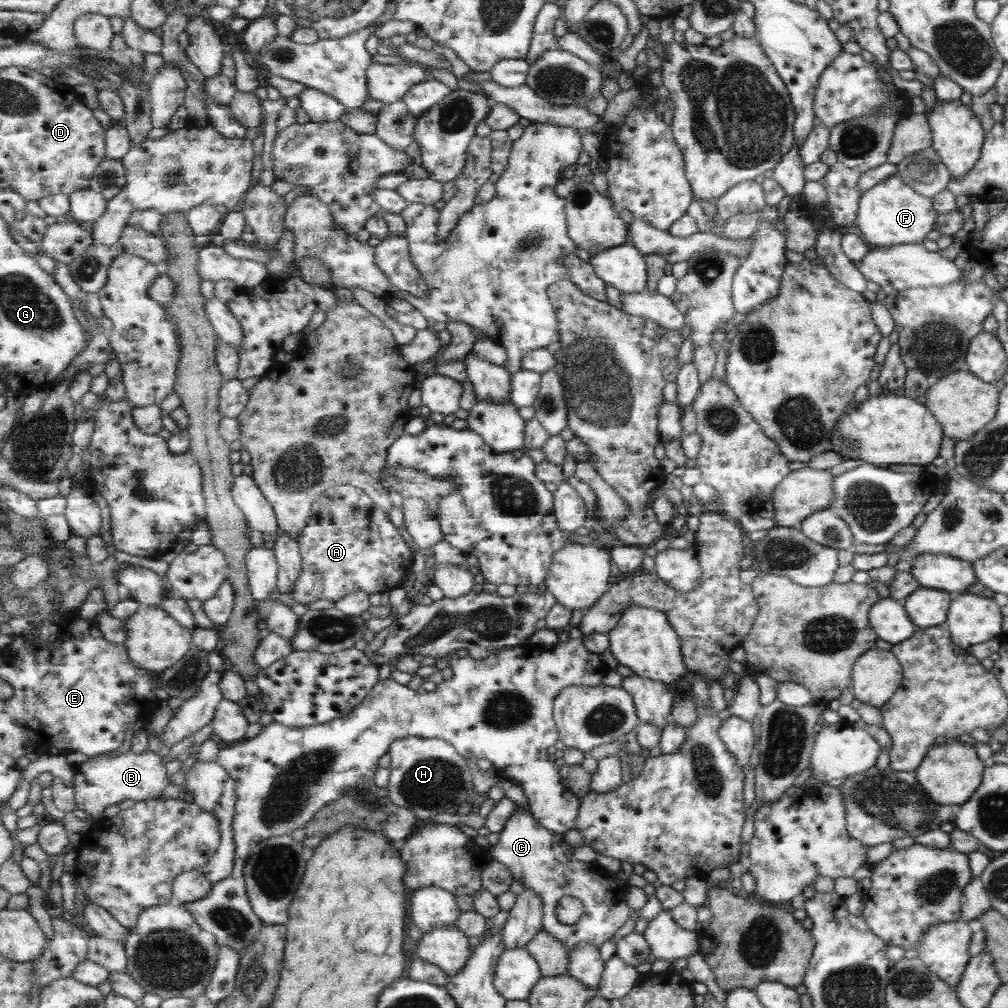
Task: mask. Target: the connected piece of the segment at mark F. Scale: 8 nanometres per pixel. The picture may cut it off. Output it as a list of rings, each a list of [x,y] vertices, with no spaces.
[[[892,174],[860,194],[854,231],[865,242],[877,247],[921,243],[925,234],[934,227],[937,214],[930,198],[917,194],[896,174]]]

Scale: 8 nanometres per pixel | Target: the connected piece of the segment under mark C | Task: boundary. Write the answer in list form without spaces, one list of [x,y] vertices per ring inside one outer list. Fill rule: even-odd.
[[[519,808],[505,828],[495,847],[491,846],[488,854],[491,859],[504,864],[511,872],[513,881],[521,882],[525,889],[535,891],[544,902],[544,930],[560,940],[569,950],[577,945],[594,944],[601,948],[603,942],[611,940],[621,926],[629,920],[631,908],[625,900],[627,884],[621,886],[615,880],[615,874],[605,872],[593,862],[583,862],[571,858],[571,847],[563,840],[563,833],[555,833],[541,826],[530,810]],[[574,896],[584,905],[584,912],[579,920],[566,925],[557,918],[557,906],[561,898]]]

